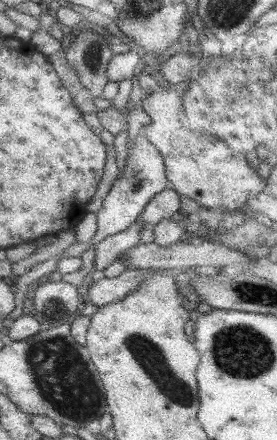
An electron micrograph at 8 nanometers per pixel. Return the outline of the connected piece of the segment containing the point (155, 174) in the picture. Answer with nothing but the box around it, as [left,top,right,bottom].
[57,127,171,288]

